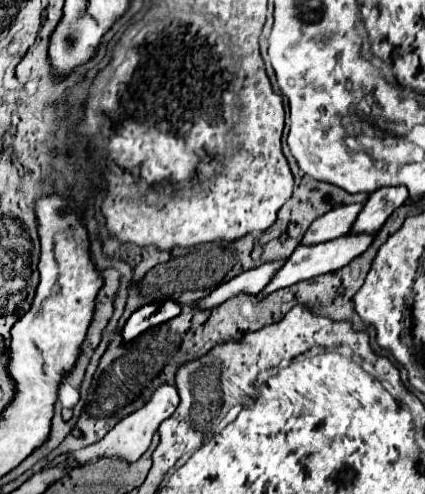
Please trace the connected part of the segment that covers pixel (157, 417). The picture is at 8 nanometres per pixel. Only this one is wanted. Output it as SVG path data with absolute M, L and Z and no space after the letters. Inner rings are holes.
M164 383L164 385L160 385L160 387L154 391L152 399L150 399L142 409L134 411L132 415L128 415L128 417L124 417L120 423L116 423L116 427L114 427L102 441L98 441L96 445L88 445L88 447L84 447L84 449L80 449L80 451L68 453L68 455L60 455L60 457L54 459L48 467L58 465L60 461L64 461L64 459L68 459L68 457L76 457L78 461L96 461L96 459L100 459L100 457L124 457L126 461L136 461L136 459L140 459L142 453L150 447L152 435L156 433L156 429L160 427L160 423L176 411L178 403L180 403L180 395L178 395L176 385L174 385L174 383Z

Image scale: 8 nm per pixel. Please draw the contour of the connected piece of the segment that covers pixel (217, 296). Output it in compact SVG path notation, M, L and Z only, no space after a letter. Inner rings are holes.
M286 259L268 261L268 263L260 265L260 267L254 267L254 269L246 271L246 273L240 273L238 277L234 277L232 281L220 285L208 297L204 297L204 301L200 301L200 305L198 305L198 309L212 309L212 307L220 305L222 301L226 301L228 297L234 297L238 293L258 295L274 279L274 275L282 269L284 263L286 263Z

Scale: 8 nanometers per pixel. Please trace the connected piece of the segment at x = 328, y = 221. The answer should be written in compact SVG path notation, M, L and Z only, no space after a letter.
M362 203L358 205L338 205L332 211L328 211L326 215L318 217L310 229L306 231L302 243L304 245L314 245L316 241L332 241L338 239L346 233L350 233L356 217L362 211Z

